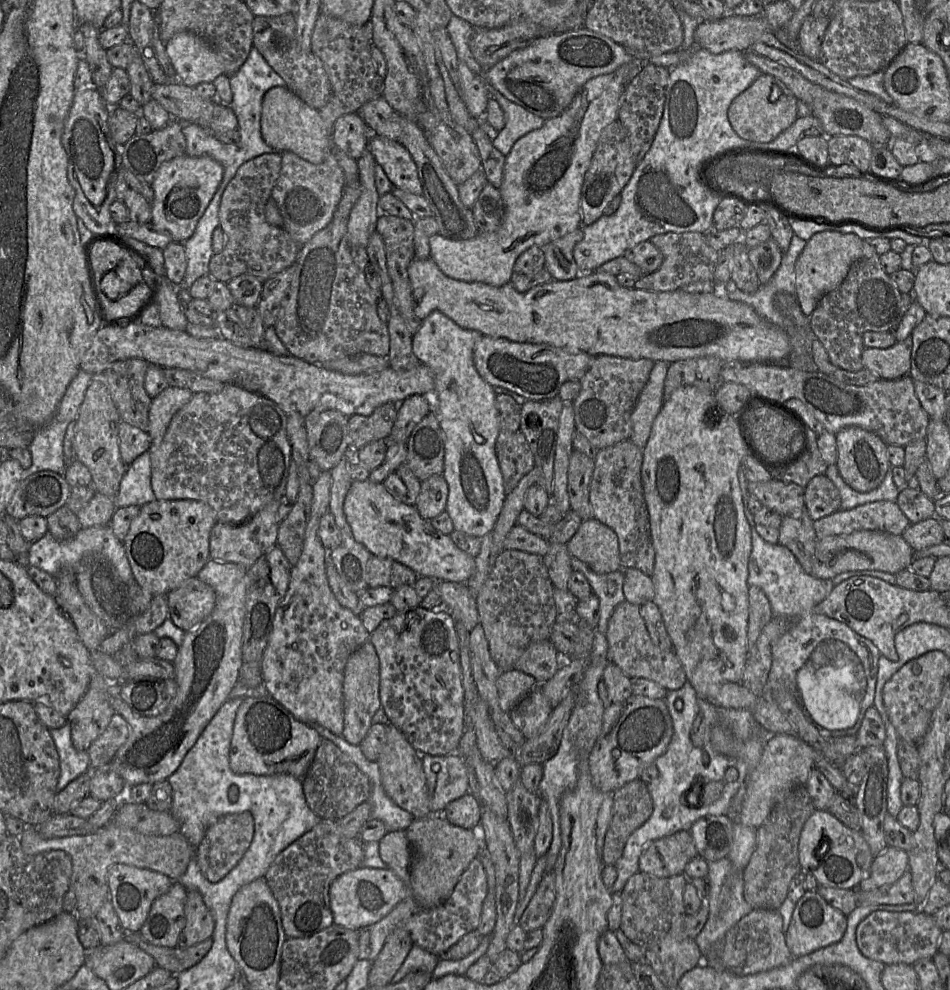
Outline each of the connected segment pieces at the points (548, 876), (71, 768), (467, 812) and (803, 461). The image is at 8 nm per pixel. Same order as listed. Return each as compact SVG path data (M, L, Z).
M545 872L536 892L521 915L518 924L526 933L543 928L548 921L555 901L554 872Z
M68 722L61 728L49 731L59 755L60 775L56 786L56 792L59 793L91 766L88 751L79 751L73 746Z
M467 792L446 805L441 815L455 826L473 829L480 825L481 806L478 799Z
M807 428L807 442L802 455L794 462L770 471L773 479L784 483L794 483L805 488L817 475L825 474L828 465L823 460L817 444L817 436Z

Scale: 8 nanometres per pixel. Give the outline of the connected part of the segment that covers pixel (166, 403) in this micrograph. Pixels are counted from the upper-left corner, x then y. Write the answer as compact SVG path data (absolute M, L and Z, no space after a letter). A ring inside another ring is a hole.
M169 386L152 399L148 414L151 445L163 440L171 419L193 395L188 389Z

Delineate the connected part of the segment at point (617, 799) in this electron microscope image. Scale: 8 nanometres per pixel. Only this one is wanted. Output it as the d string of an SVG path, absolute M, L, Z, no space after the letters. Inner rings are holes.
M637 778L614 792L612 819L605 835L602 858L606 865L614 865L621 857L630 835L642 826L653 812L653 801L647 783Z

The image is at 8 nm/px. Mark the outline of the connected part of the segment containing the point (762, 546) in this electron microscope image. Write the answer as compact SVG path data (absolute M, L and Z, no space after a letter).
M742 465L738 470L738 481L752 536L748 585L764 592L773 617L784 617L791 621L790 629L772 647L772 665L765 692L772 694L774 687L784 686L802 705L823 738L845 736L834 731L838 729L859 730L866 710L873 705L878 661L882 654L872 641L840 621L816 614L814 608L829 596L835 586L851 577L871 576L892 585L896 585L896 577L878 570L847 571L829 580L806 574L788 548L779 543L769 544L757 533L754 515L748 508L750 494Z

